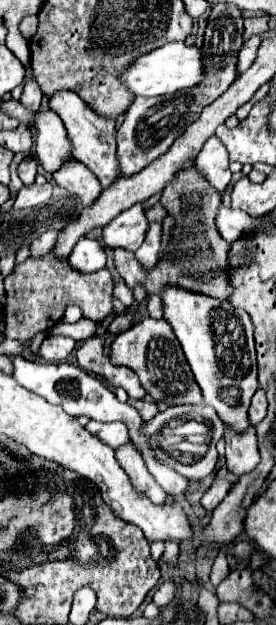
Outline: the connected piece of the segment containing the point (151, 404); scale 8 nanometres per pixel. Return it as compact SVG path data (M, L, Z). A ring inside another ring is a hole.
M128 399L126 403L130 403L132 407L136 407L138 411L140 411L140 415L142 415L142 419L144 421L150 421L150 419L154 419L154 415L158 413L158 407L156 407L156 401L136 401L136 399Z

